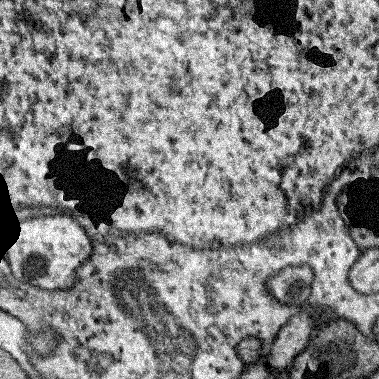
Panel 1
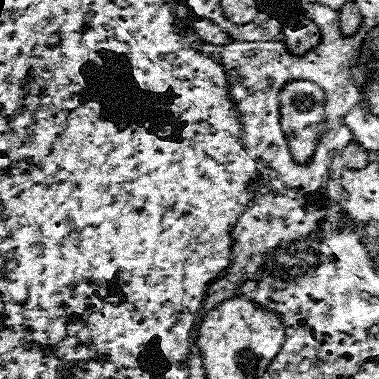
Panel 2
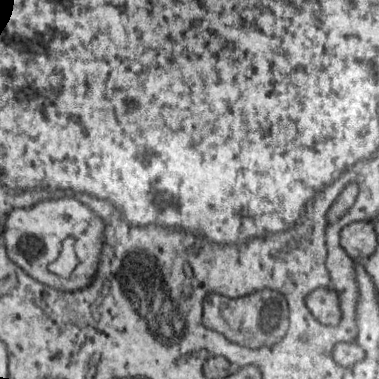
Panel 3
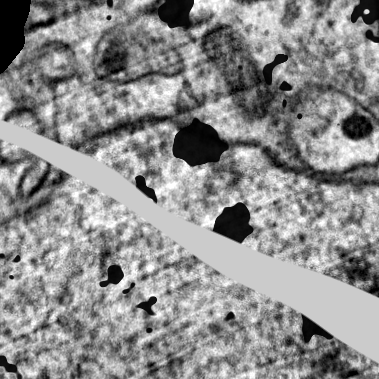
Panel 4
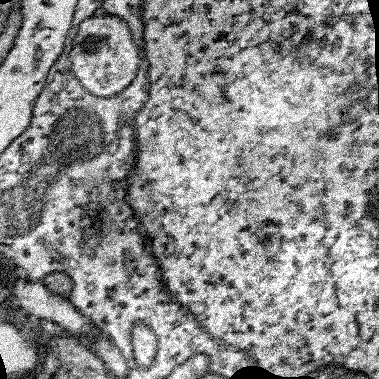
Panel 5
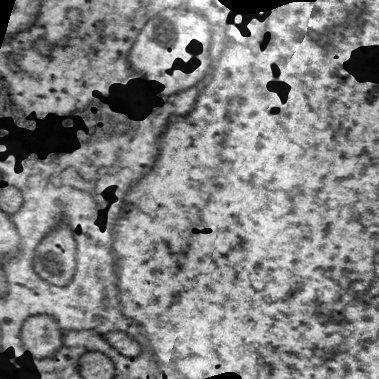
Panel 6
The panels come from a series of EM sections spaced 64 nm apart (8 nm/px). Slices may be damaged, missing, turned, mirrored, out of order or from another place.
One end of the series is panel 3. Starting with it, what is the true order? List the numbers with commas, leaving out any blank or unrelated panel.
3, 4, 2, 6, 1, 5

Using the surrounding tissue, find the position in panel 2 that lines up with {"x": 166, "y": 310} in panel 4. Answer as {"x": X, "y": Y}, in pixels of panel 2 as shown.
{"x": 93, "y": 181}

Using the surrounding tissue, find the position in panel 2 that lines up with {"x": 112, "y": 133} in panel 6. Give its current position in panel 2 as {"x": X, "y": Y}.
{"x": 281, "y": 255}

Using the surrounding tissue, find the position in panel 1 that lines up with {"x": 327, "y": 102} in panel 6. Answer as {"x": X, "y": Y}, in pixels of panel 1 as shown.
{"x": 73, "y": 93}

